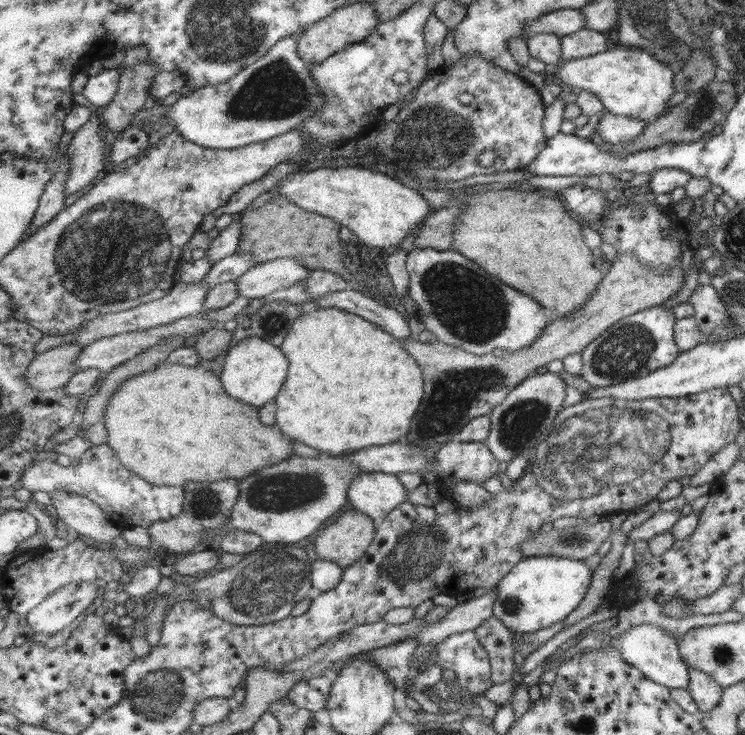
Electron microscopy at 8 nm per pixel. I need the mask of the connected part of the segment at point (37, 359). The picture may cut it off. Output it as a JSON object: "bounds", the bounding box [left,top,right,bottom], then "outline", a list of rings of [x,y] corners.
{"bounds":[26,343,86,390],"outline":[[[63,343],[34,357],[26,372],[27,382],[37,390],[55,390],[65,386],[79,372],[76,358],[86,346]]]}

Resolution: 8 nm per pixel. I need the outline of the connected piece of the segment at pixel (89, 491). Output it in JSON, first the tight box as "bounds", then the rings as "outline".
{"bounds":[22,444,187,528],"outline":[[[109,444],[94,445],[83,454],[80,463],[61,466],[44,455],[29,465],[22,478],[22,487],[31,492],[73,492],[96,502],[119,528],[141,526],[149,528],[154,522],[179,516],[184,509],[187,490],[181,486],[156,486],[141,475],[127,469]]]}

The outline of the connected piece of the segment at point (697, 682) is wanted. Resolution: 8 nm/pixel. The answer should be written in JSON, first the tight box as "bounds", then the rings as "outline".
{"bounds":[687,667,722,714],"outline":[[[687,667],[687,690],[688,694],[697,705],[701,714],[712,711],[721,699],[722,688],[711,677],[700,673],[694,668]]]}

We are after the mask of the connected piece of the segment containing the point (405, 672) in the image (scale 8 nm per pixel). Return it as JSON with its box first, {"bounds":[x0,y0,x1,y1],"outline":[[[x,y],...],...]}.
{"bounds":[361,637,418,691],"outline":[[[411,637],[410,639],[404,640],[403,642],[393,643],[381,648],[376,648],[370,652],[361,652],[365,653],[370,659],[373,659],[389,676],[394,680],[396,688],[404,691],[405,680],[407,676],[411,676],[412,673],[412,655],[415,652],[415,649],[418,647],[418,640]]]}

